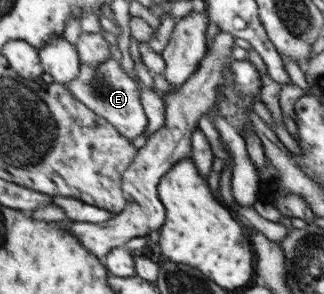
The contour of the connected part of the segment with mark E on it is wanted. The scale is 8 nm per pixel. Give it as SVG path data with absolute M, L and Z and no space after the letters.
M111 55L107 60L101 61L97 66L85 66L80 63L79 74L64 87L77 99L80 100L89 110L105 118L121 134L131 139L144 134L148 118L142 107L140 97L140 86L122 66L121 63Z

